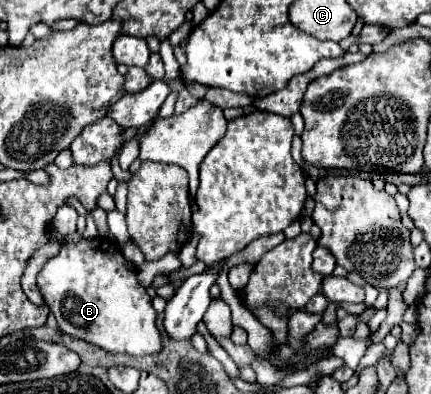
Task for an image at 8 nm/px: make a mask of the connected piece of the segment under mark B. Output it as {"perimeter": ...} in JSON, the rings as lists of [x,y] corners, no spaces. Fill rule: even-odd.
{"perimeter":[[[108,238],[62,246],[38,274],[38,288],[64,334],[94,344],[110,354],[148,356],[162,350],[152,298],[140,286],[134,264]]]}

